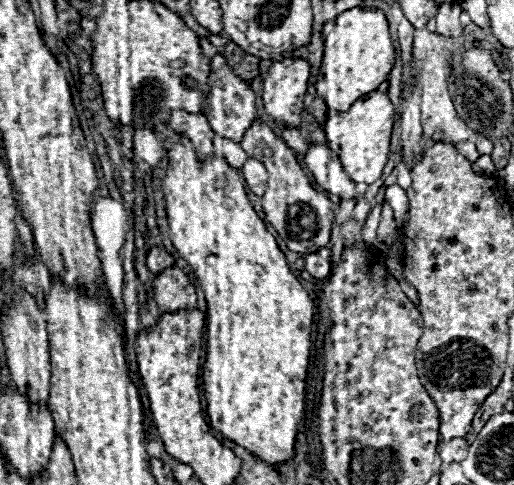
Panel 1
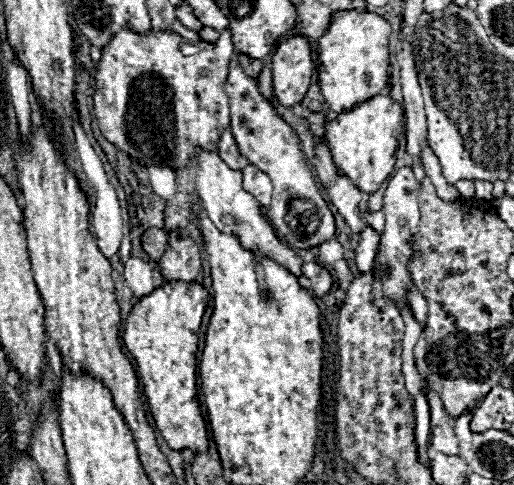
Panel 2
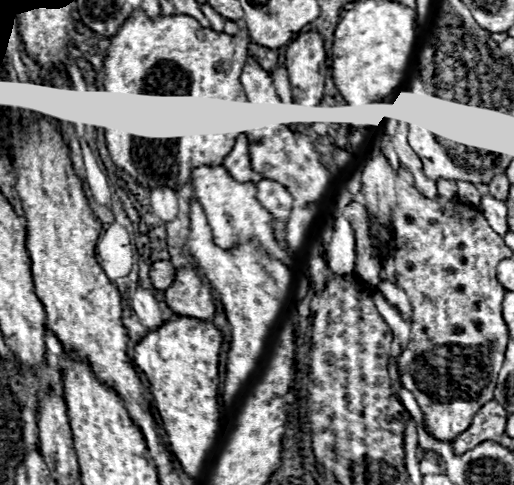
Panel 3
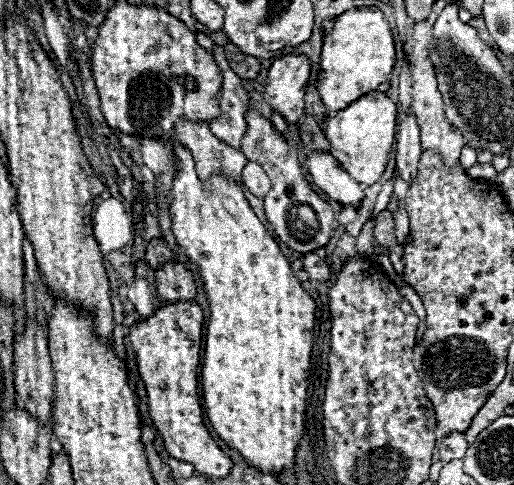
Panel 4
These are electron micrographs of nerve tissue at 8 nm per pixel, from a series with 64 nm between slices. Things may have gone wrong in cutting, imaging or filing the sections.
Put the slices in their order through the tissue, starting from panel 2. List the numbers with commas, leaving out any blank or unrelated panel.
2, 3, 4, 1

